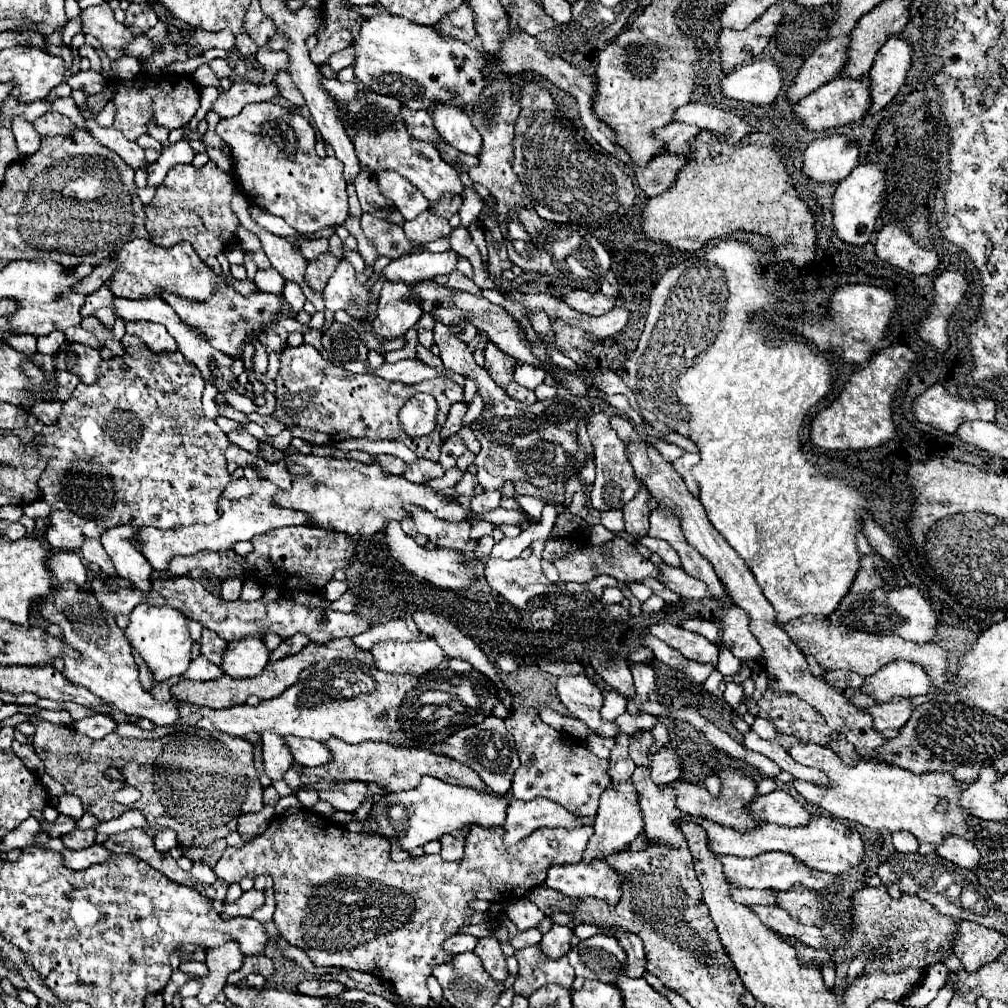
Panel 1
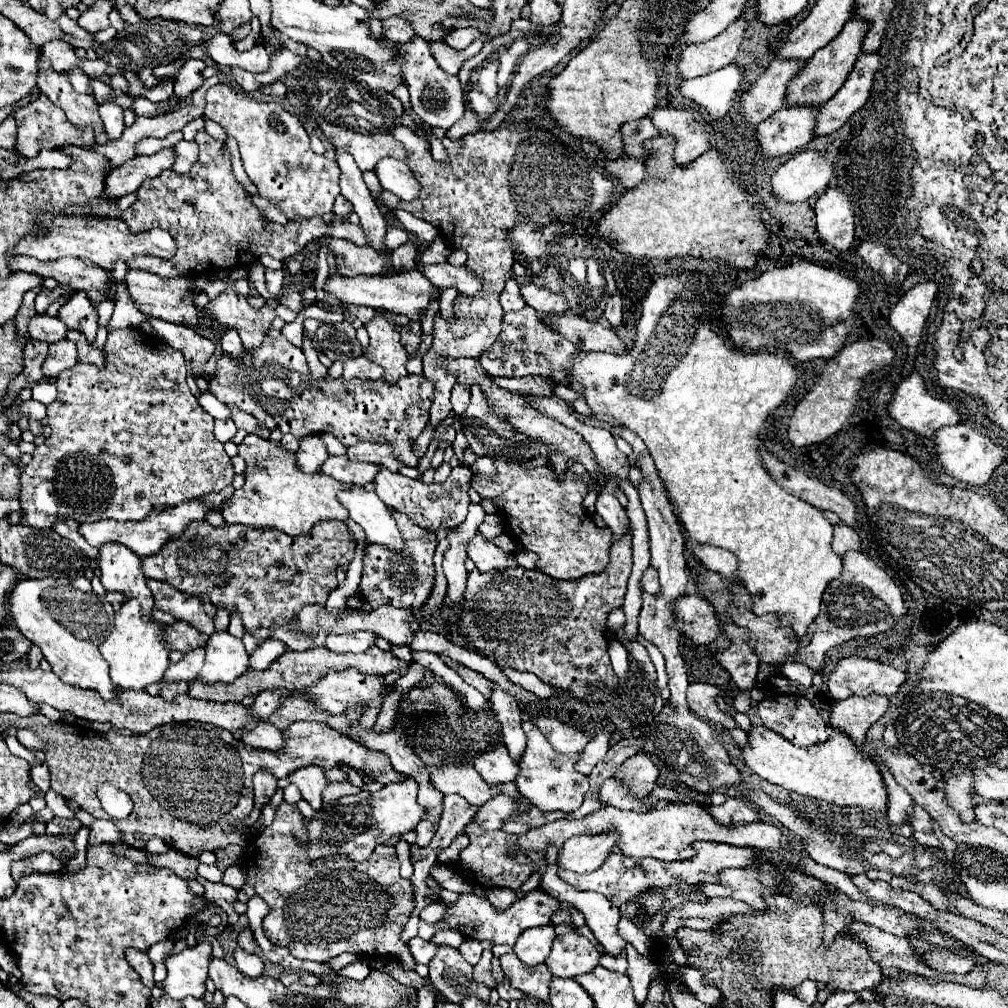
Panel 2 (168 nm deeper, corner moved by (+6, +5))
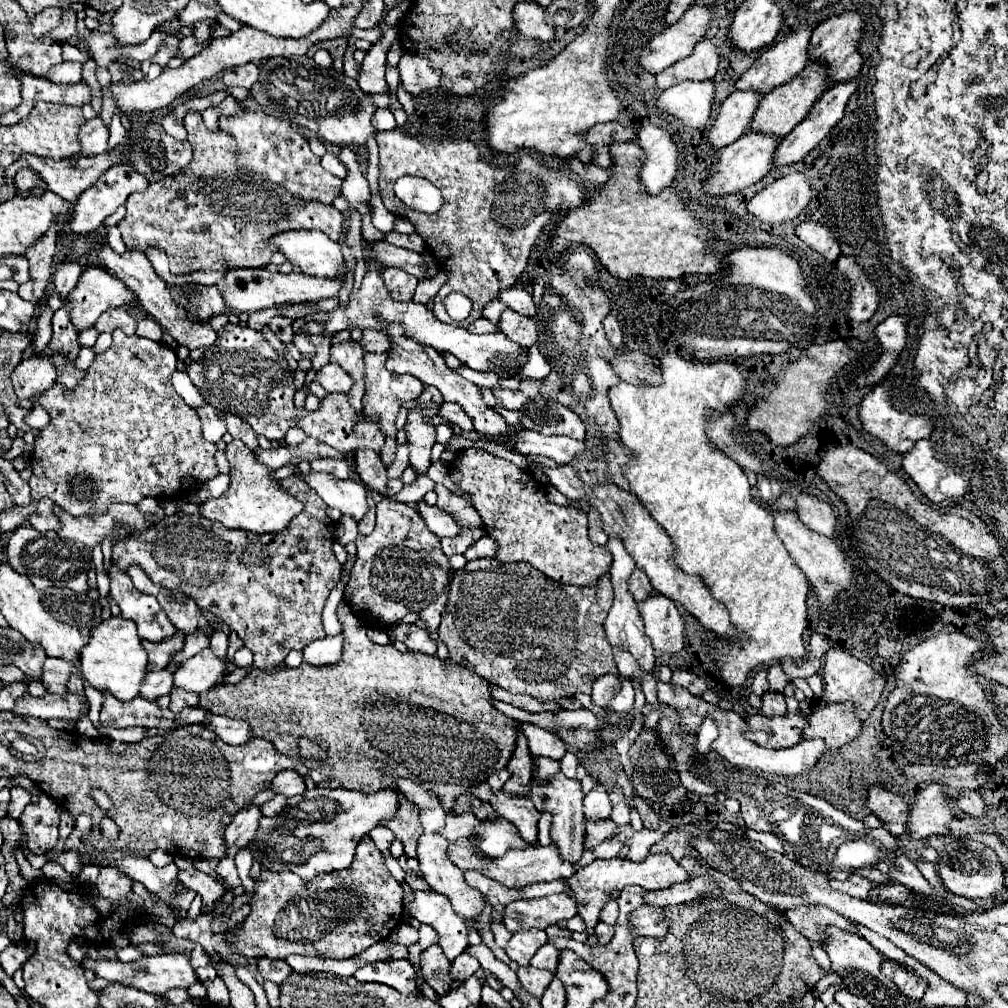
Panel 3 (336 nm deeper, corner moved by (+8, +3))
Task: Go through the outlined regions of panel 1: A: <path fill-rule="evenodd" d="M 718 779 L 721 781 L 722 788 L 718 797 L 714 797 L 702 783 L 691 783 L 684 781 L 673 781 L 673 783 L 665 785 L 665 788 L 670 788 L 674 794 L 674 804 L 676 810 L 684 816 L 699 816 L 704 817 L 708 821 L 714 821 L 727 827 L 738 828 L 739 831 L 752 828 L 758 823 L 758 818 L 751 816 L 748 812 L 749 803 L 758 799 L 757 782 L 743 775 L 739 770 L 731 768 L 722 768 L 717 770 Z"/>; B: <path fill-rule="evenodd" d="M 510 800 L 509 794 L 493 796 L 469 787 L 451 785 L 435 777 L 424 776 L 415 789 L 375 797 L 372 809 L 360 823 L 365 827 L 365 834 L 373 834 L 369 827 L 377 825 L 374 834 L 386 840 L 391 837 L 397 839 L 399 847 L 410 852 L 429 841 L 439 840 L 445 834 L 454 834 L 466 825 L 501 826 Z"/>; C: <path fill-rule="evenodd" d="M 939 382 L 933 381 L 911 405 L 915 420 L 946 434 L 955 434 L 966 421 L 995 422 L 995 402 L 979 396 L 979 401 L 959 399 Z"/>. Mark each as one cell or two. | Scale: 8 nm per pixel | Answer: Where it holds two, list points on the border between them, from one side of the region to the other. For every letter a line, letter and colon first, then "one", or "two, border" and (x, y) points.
A: one
B: one
C: one

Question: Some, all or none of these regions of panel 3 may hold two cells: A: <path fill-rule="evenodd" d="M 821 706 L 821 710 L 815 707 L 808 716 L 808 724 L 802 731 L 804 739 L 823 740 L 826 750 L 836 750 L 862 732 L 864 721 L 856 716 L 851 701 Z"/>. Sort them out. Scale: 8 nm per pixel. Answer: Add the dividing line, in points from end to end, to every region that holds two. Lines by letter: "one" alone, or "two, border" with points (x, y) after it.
A: one

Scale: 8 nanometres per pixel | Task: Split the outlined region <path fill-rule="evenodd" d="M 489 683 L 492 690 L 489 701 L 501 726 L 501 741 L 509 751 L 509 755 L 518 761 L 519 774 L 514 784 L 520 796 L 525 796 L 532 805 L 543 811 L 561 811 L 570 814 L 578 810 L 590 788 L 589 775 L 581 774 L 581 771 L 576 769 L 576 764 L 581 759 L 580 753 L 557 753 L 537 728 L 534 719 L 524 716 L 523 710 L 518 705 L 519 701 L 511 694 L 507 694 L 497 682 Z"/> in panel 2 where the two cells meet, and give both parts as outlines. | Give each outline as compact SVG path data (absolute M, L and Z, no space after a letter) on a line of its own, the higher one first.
M490 681L489 683L492 690L489 701L496 720L501 726L501 741L503 741L505 749L509 751L509 755L518 761L527 742L521 726L524 716L523 710L519 708L519 701L511 694L507 694L497 682Z
M523 716L521 726L527 742L518 760L519 774L514 780L520 796L525 796L532 805L543 811L561 811L570 814L578 810L590 788L589 775L581 774L581 771L576 769L576 764L581 759L580 753L557 753L530 716Z

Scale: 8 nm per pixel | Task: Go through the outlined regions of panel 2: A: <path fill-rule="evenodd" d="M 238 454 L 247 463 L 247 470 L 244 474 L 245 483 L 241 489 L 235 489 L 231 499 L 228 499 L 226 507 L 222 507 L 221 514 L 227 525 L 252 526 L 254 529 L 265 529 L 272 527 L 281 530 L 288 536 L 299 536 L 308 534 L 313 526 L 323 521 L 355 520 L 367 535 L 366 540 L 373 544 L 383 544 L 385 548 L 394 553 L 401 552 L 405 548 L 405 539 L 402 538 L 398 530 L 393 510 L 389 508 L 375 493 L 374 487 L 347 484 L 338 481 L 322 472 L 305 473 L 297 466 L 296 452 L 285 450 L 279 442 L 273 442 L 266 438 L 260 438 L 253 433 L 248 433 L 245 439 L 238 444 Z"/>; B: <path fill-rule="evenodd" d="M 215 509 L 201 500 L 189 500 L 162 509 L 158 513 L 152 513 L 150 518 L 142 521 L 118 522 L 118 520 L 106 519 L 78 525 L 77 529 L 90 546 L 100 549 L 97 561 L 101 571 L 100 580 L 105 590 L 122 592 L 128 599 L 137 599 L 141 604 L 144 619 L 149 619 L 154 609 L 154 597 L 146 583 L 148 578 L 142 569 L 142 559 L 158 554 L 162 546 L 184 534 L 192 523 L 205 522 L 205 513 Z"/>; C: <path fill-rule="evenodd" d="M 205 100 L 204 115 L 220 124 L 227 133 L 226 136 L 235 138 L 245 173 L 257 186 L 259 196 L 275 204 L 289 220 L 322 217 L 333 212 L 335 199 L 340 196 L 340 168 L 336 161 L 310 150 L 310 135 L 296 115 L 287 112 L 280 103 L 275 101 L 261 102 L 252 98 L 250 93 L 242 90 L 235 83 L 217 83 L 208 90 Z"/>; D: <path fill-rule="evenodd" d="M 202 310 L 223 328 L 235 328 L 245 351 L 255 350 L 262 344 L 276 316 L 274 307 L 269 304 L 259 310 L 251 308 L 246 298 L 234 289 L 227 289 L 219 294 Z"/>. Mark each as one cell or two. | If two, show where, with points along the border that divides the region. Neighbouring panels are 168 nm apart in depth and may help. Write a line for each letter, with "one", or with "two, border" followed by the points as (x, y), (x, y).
A: two, border (354, 487), (344, 489), (336, 496), (350, 516)
B: two, border (100, 548), (106, 542), (118, 542), (126, 545), (142, 558)
C: one
D: one

